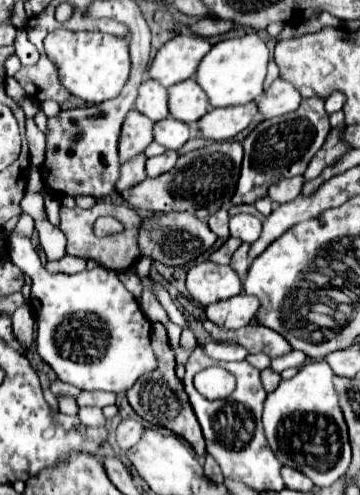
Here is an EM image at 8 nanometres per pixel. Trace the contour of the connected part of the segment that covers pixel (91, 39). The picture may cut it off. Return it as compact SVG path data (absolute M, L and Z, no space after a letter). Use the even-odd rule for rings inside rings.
M58 29L46 37L44 45L46 45L46 55L60 69L60 83L68 87L68 91L74 97L80 97L90 105L118 97L124 83L130 77L132 61L130 61L128 41L124 37L108 33L88 33L88 31L74 33Z

